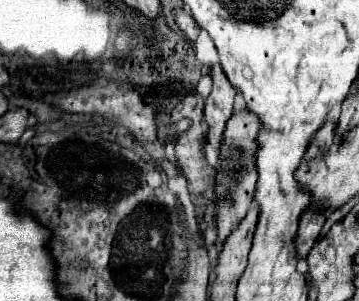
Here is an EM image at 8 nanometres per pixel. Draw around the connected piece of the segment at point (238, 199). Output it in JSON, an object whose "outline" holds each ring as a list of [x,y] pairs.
{"outline":[[[234,111],[230,117],[230,123],[226,125],[226,135],[222,143],[222,151],[218,157],[220,163],[220,175],[218,175],[218,197],[222,197],[226,187],[226,201],[218,201],[218,239],[226,239],[232,223],[242,221],[254,195],[254,187],[258,181],[258,173],[254,169],[254,139],[258,137],[258,119],[250,115],[250,111]]]}

